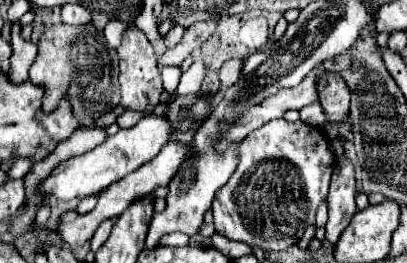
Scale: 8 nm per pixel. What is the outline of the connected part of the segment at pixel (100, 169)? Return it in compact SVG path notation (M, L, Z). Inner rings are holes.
M161 116L141 118L137 126L119 130L115 136L105 140L95 150L73 156L65 162L59 162L59 166L39 184L37 194L41 194L43 198L55 196L59 200L73 200L73 198L81 200L85 196L99 194L109 184L121 180L123 176L135 172L139 166L143 166L145 162L155 158L159 154L159 150L171 140L171 134L173 134L173 128L169 126L169 122L165 118L161 118Z

